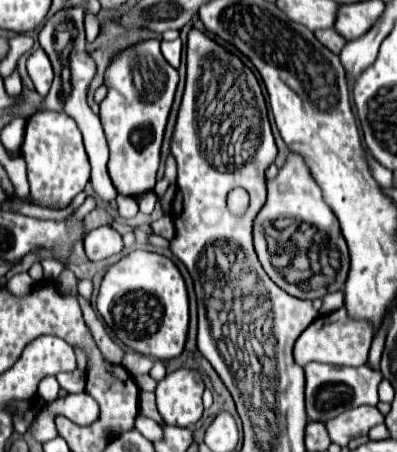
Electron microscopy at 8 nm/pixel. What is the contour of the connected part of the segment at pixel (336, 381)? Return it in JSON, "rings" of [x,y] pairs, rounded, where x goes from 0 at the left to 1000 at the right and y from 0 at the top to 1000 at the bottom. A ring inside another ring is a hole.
{"rings":[[[778,801],[768,810],[768,885],[773,885],[773,920],[778,929],[804,929],[824,934],[884,903],[929,894],[950,898],[955,876],[950,876],[950,845],[960,845],[960,823],[935,819],[929,810],[834,810],[834,805],[809,805],[809,801]]]}

